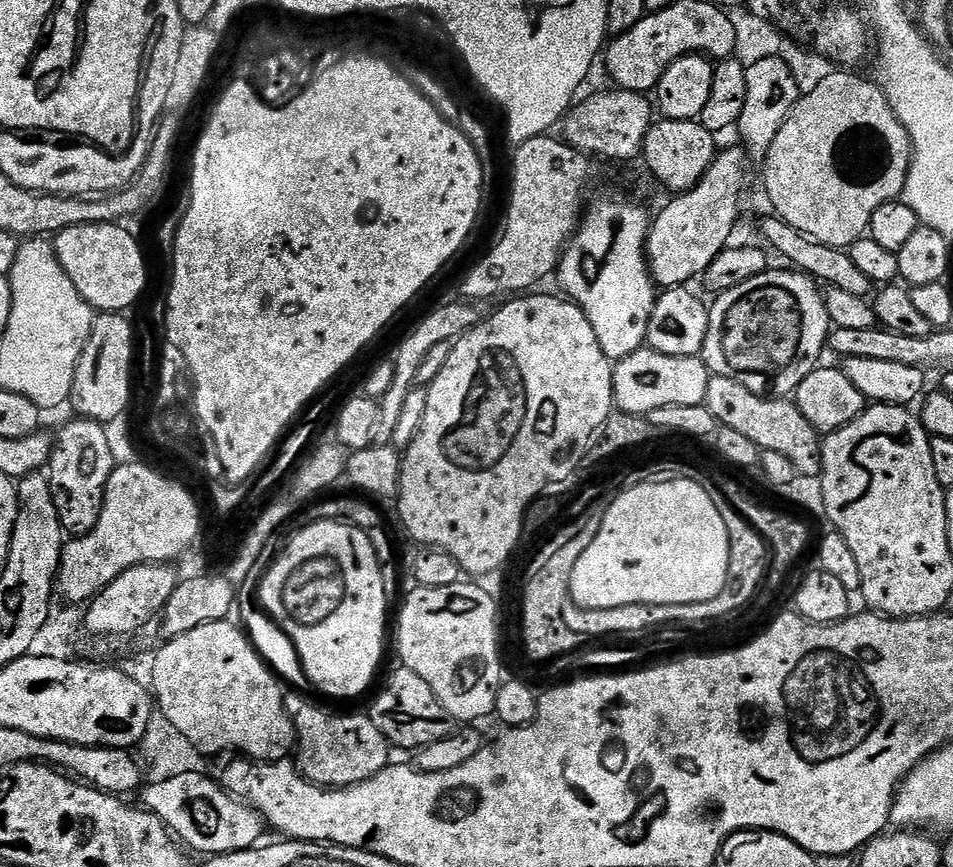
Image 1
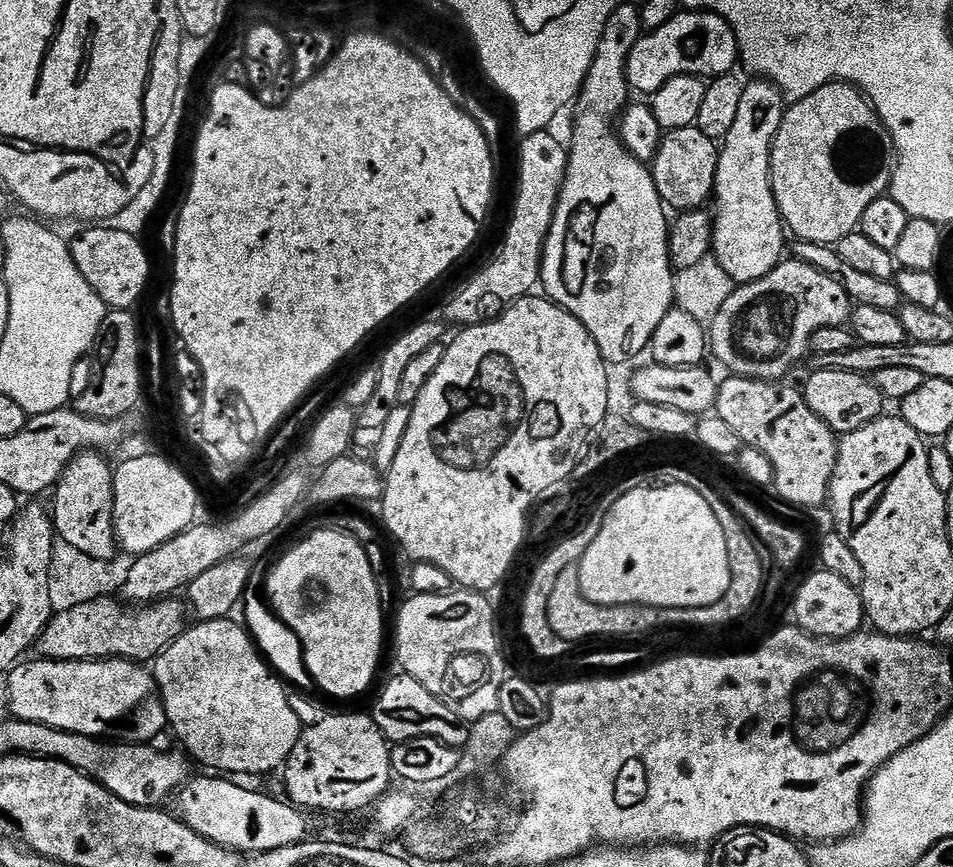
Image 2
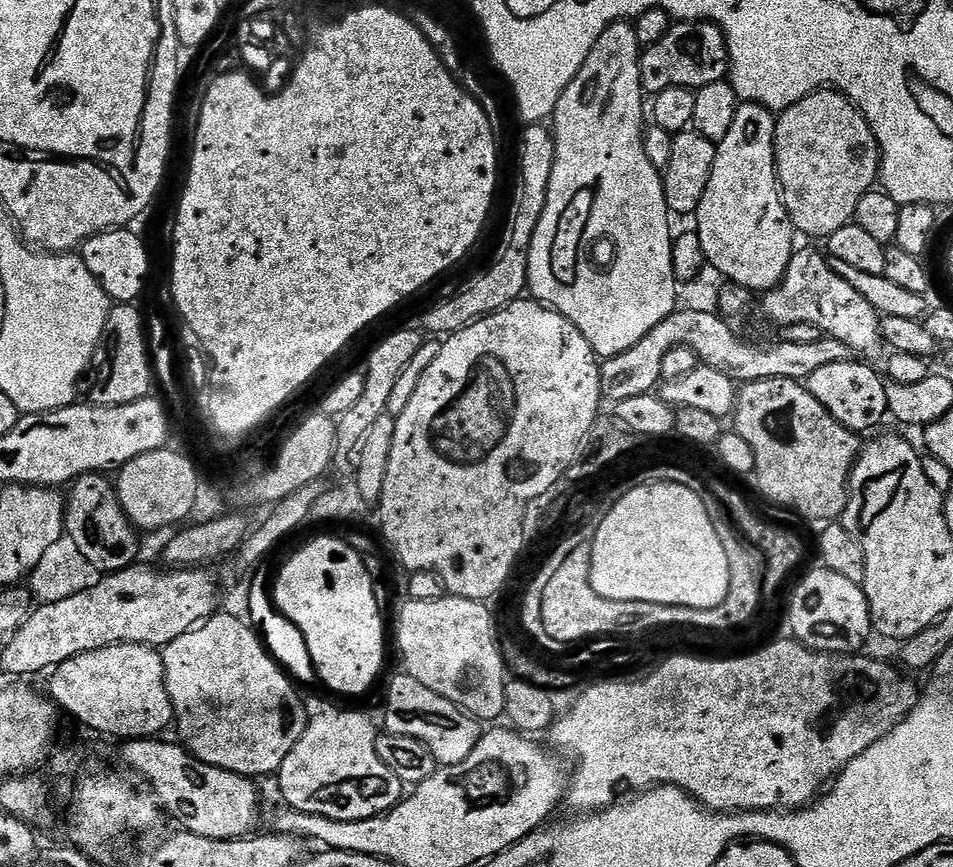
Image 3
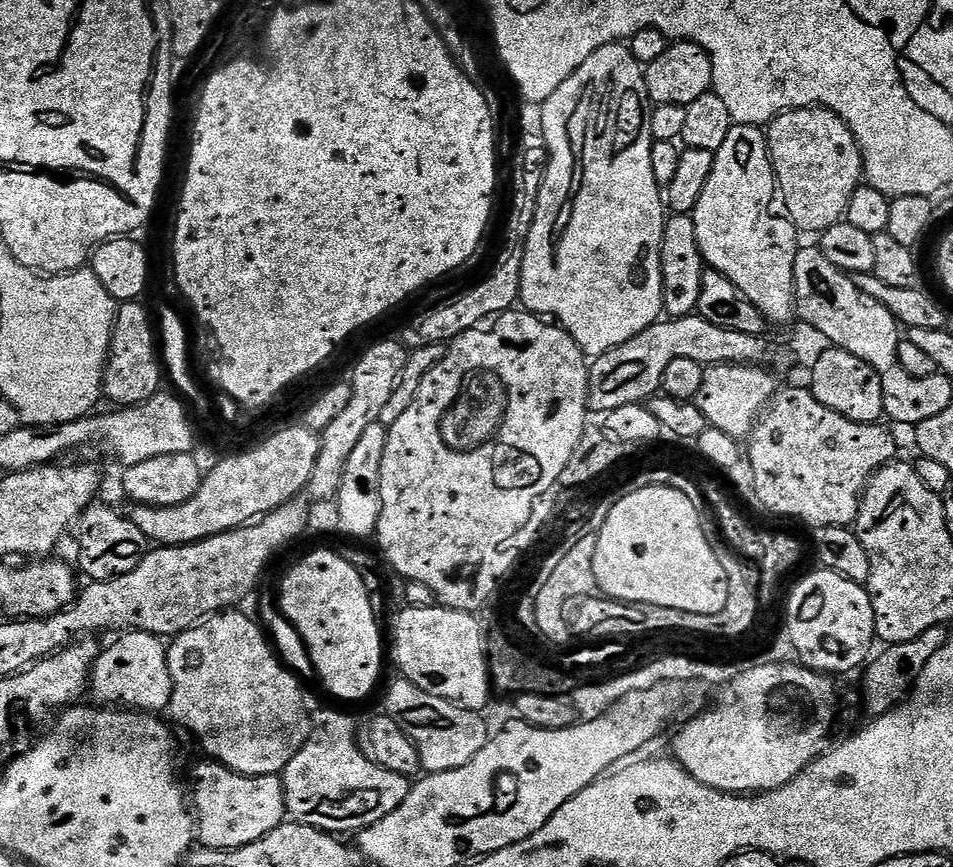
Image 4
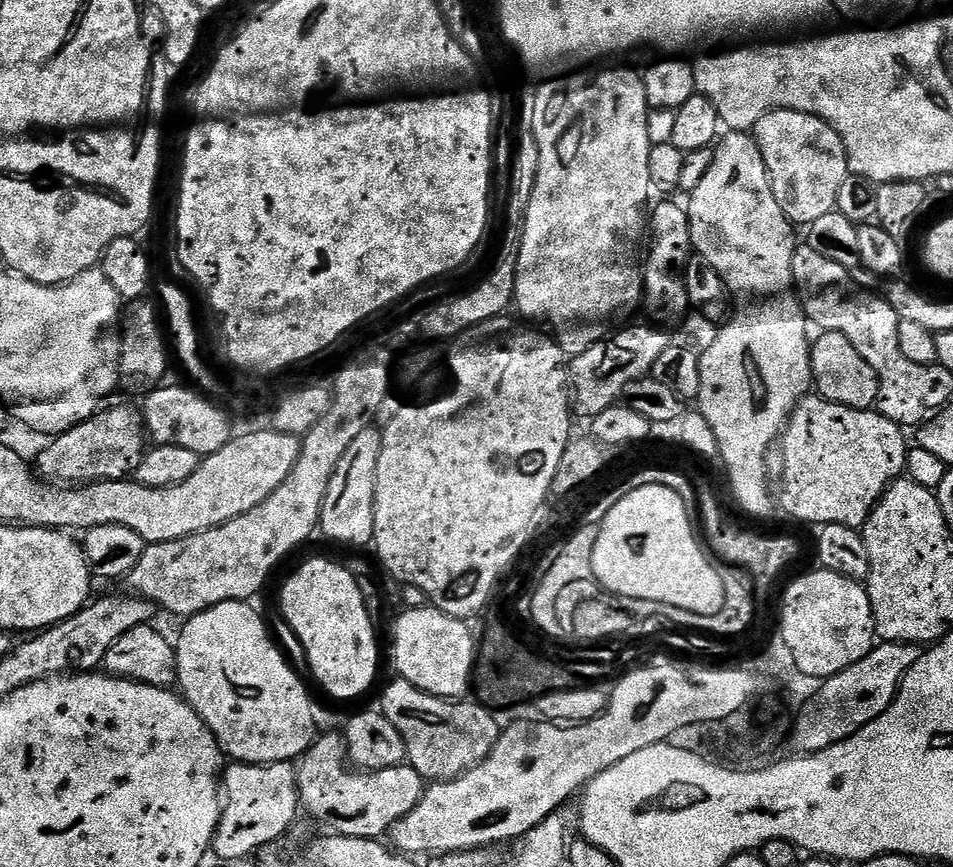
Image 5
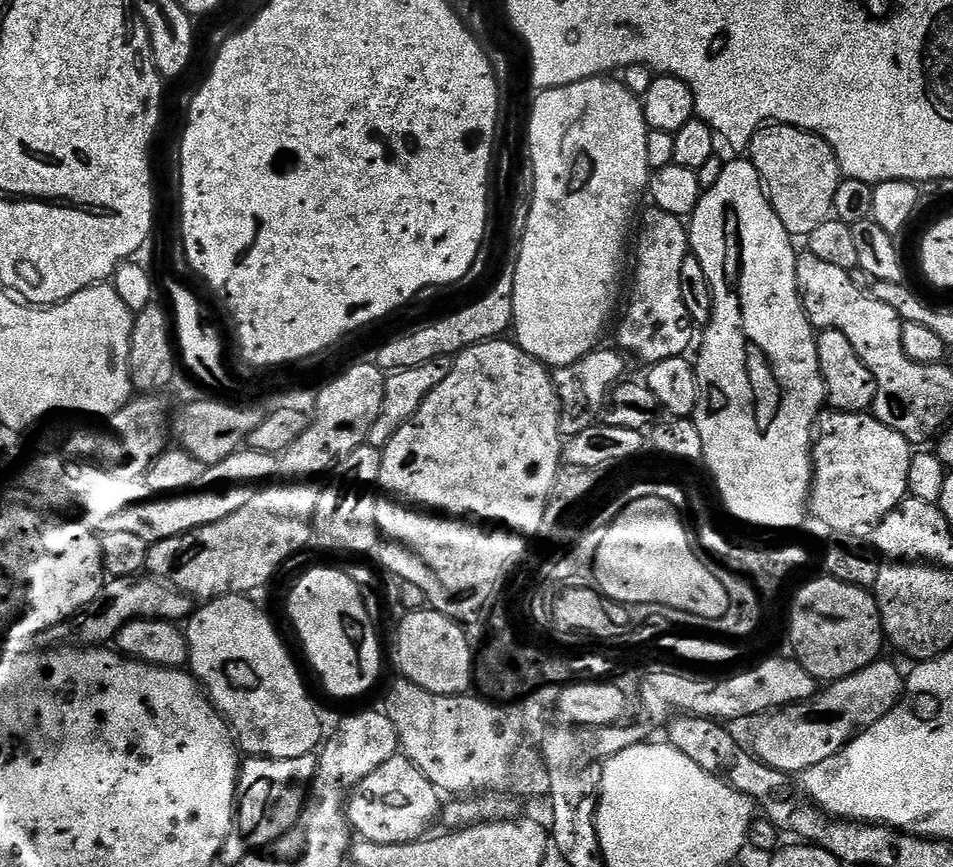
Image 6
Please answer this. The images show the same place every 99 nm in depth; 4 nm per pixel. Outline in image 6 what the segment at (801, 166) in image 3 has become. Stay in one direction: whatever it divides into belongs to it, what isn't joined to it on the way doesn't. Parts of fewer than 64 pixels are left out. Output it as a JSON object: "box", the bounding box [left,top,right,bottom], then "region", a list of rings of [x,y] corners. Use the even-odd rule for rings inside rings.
{"box":[750,122,842,238],"region":[[[772,122],[752,137],[750,159],[764,181],[772,208],[793,237],[806,238],[833,215],[834,194],[838,194],[842,173],[834,150],[824,137],[792,124]]]}

